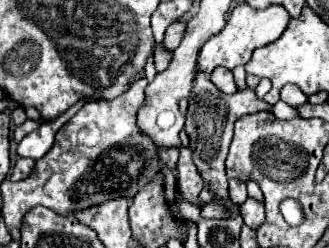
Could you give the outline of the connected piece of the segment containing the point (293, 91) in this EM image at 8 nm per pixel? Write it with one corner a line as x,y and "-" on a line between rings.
284,85
280,89
280,99
286,101
290,107
298,107
298,105
304,105
308,101
308,97
296,85

